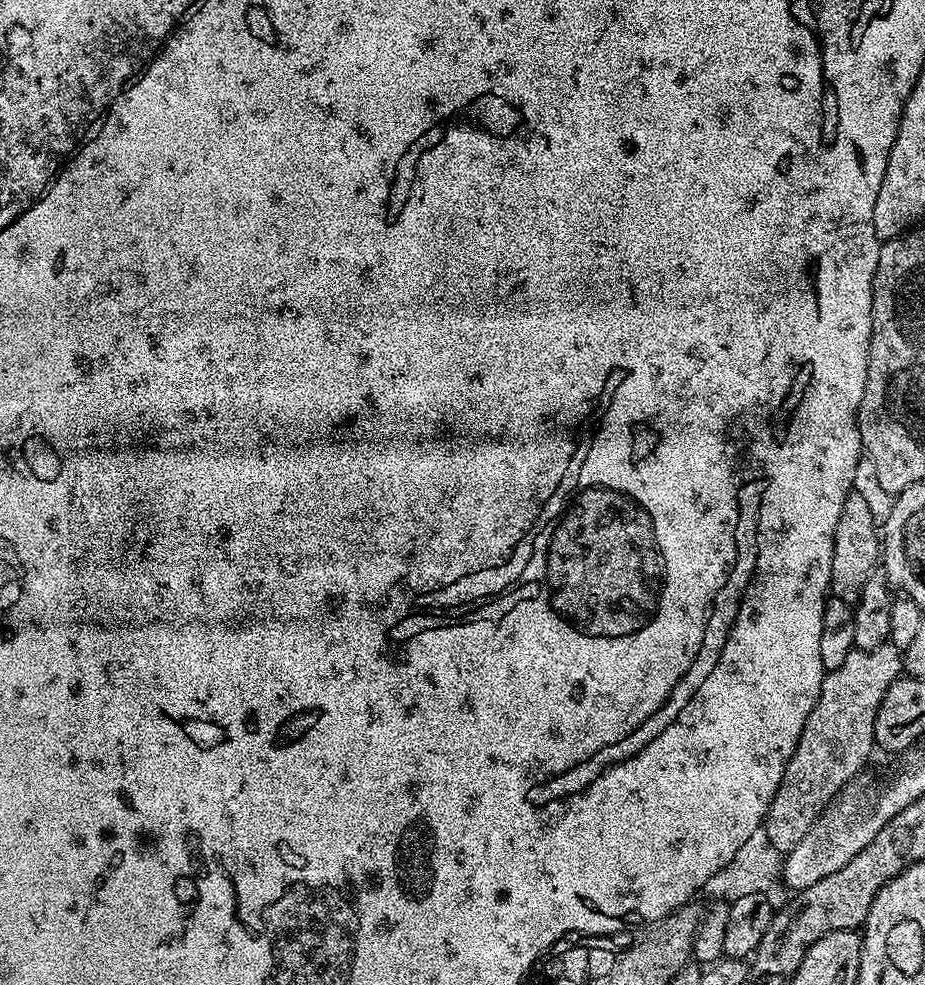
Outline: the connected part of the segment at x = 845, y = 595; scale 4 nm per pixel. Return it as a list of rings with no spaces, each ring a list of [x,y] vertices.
[[[856,492],[842,502],[842,514],[838,514],[838,526],[834,530],[834,558],[832,559],[831,595],[837,600],[855,606],[860,600],[862,588],[877,571],[882,560],[882,536],[870,514],[867,503]]]

